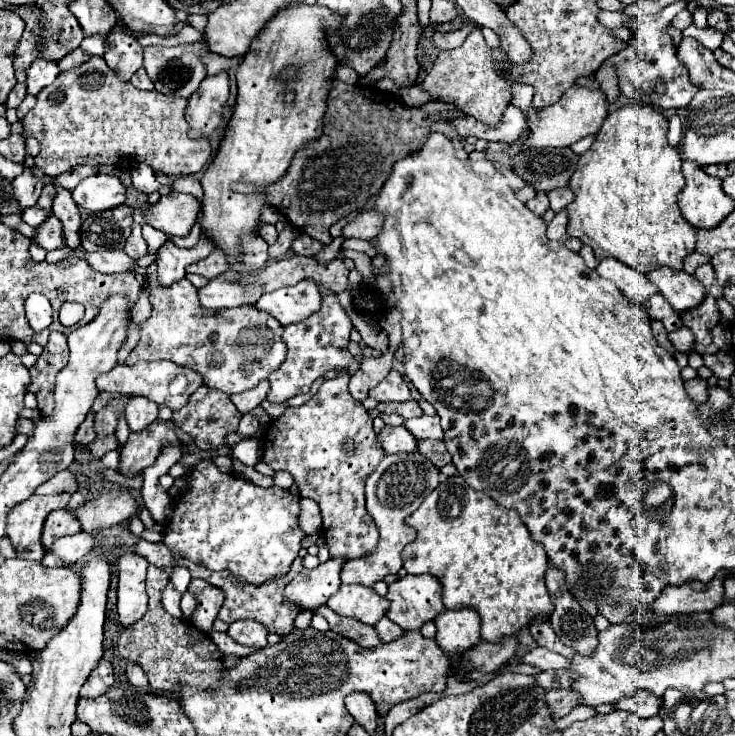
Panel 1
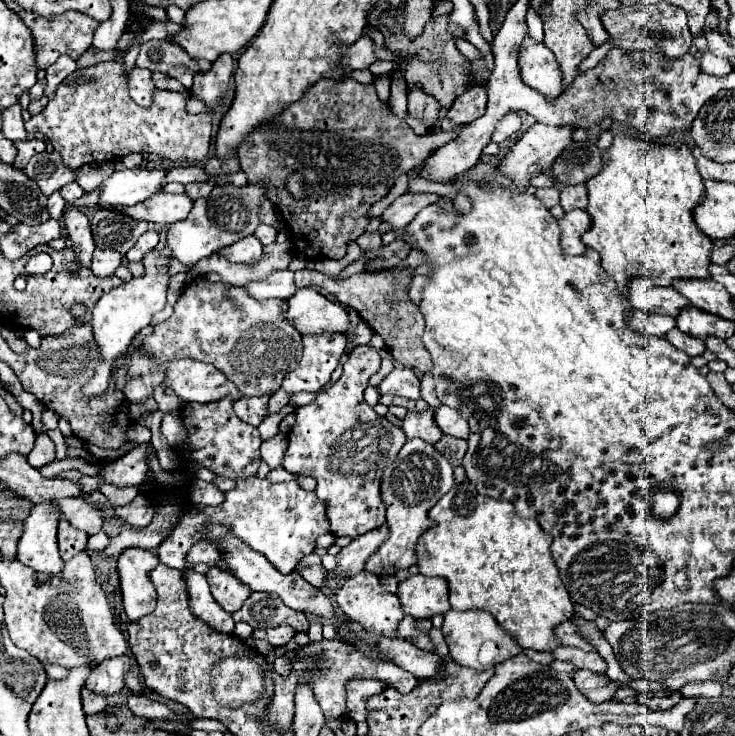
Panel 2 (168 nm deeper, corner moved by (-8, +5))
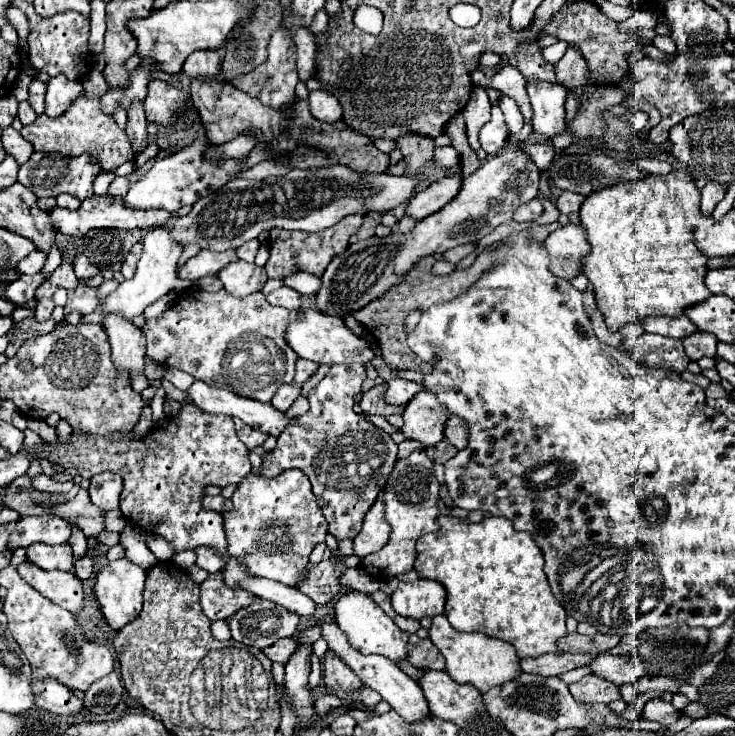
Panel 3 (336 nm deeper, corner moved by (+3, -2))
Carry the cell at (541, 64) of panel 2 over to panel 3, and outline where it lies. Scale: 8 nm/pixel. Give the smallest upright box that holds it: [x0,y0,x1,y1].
[526,79,566,141]

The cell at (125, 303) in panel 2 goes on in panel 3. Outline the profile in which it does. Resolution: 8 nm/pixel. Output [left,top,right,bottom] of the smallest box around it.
[102,227,192,321]

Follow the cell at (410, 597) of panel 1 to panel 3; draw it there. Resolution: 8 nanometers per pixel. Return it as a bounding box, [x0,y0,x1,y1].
[392,579,446,621]

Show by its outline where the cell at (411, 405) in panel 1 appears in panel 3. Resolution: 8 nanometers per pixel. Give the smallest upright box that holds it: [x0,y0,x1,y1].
[360,385,404,417]

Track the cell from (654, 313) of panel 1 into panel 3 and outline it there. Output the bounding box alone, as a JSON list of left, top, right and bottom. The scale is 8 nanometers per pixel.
[682,331,718,361]

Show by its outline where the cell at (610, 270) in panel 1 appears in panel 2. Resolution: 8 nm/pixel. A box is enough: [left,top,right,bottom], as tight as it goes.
[629,278,691,316]

